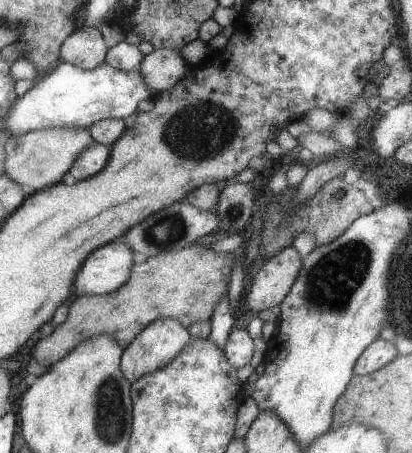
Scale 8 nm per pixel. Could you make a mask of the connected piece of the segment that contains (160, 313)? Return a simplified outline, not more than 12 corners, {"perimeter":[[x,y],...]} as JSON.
{"perimeter":[[196,242],[76,297],[36,341],[56,363],[96,335],[125,348],[155,319],[206,321],[232,287],[232,253]]}

